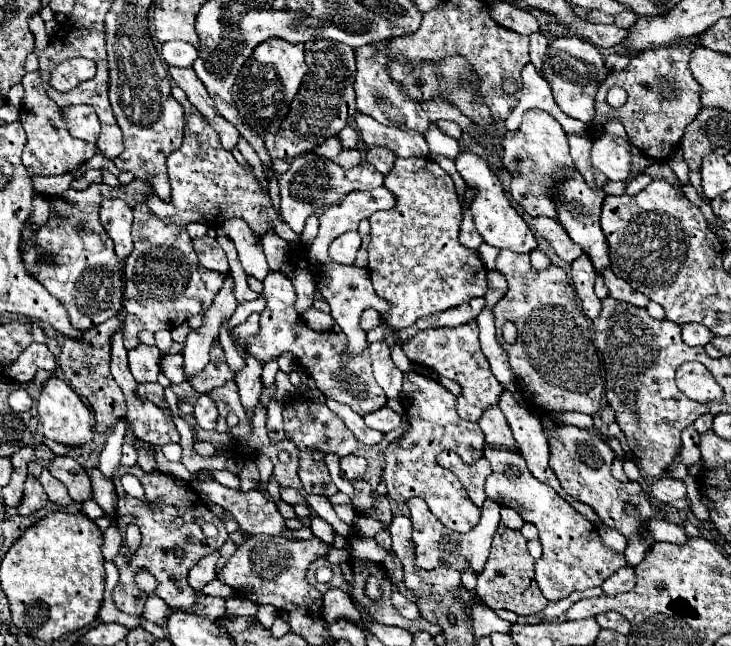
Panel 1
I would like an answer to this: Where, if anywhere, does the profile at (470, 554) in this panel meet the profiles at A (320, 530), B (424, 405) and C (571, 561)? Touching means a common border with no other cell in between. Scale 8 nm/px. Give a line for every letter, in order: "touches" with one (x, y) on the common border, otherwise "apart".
A: apart
B: touches (440, 520)
C: touches (495, 502)

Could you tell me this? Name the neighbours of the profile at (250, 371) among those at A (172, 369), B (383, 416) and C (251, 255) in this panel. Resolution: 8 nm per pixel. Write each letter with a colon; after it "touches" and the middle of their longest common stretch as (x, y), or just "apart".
A: apart
B: apart
C: apart

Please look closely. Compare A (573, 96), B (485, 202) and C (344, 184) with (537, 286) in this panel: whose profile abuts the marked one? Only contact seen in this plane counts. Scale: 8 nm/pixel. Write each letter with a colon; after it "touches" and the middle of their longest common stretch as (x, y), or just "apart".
A: apart
B: touches (514, 251)
C: apart

